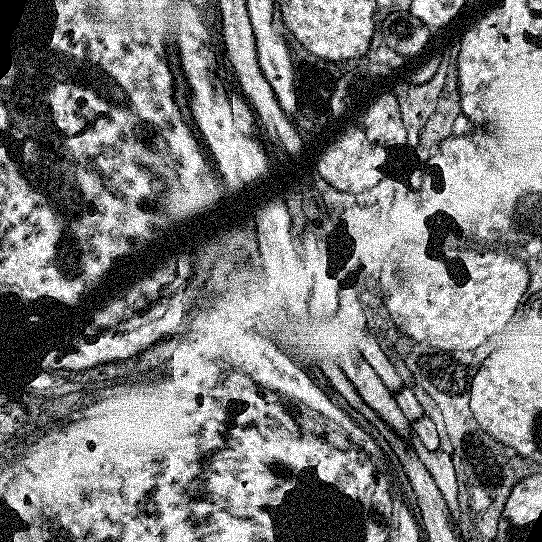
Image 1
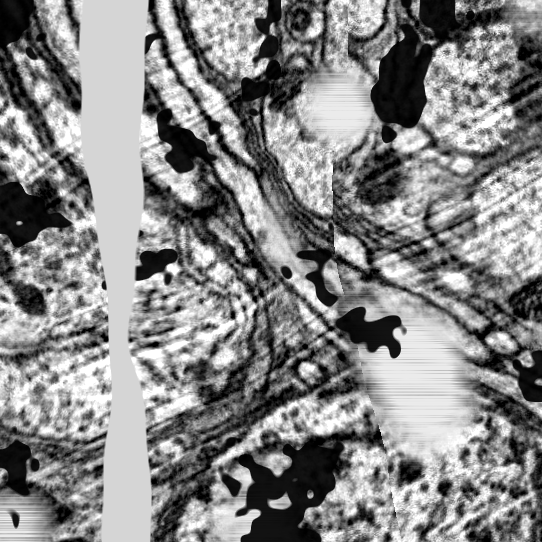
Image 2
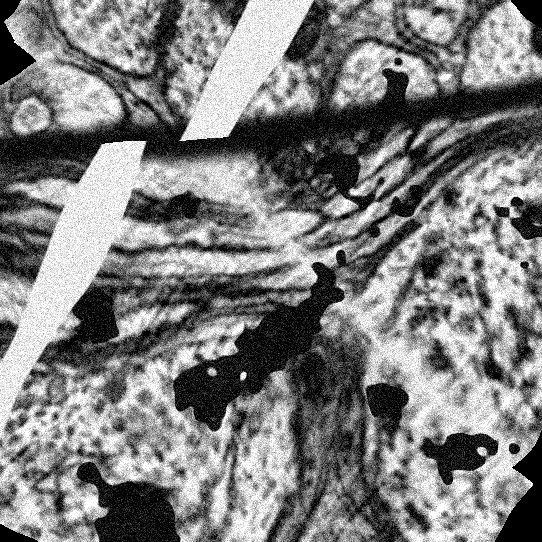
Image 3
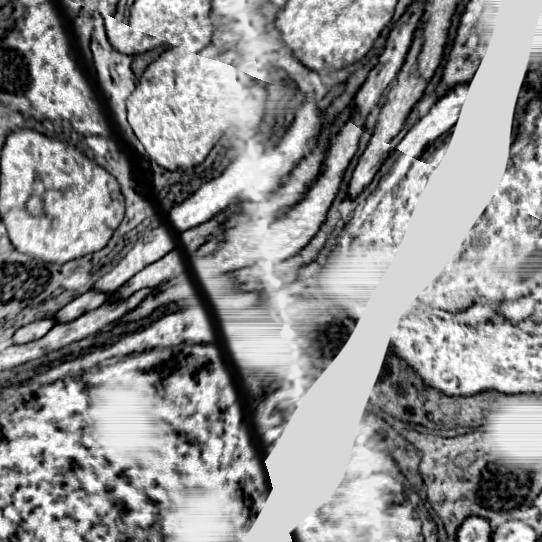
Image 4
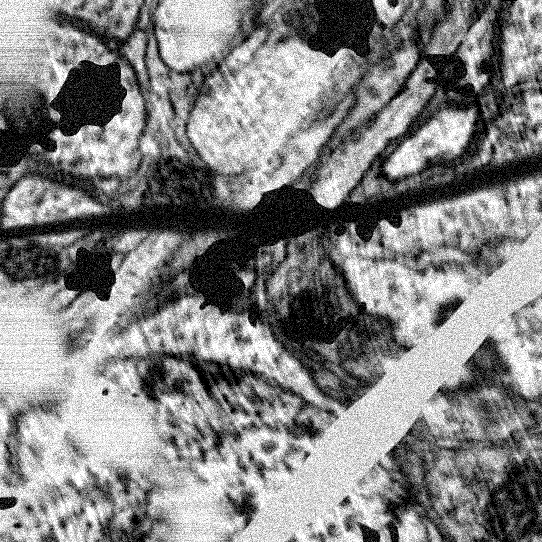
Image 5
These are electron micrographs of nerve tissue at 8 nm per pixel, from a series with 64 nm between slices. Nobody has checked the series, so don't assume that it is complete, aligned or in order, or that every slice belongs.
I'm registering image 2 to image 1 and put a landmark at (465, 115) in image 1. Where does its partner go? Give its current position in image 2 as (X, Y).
(426, 34)

